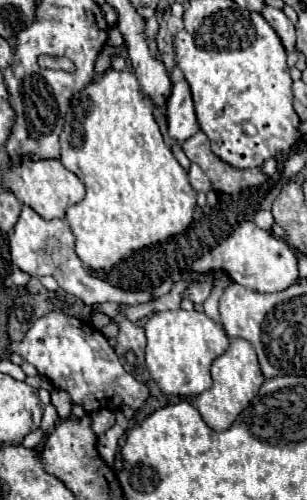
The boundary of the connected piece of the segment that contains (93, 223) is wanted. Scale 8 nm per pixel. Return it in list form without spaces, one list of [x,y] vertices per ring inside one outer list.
[[[109,68],[99,82],[87,84],[81,92],[73,94],[59,142],[63,166],[77,174],[87,188],[85,198],[75,206],[69,206],[65,214],[75,234],[75,254],[87,268],[109,272],[117,262],[131,256],[135,250],[163,242],[191,224],[197,206],[195,190],[187,180],[187,172],[165,144],[153,116],[153,106],[141,94],[133,72],[117,72]]]

